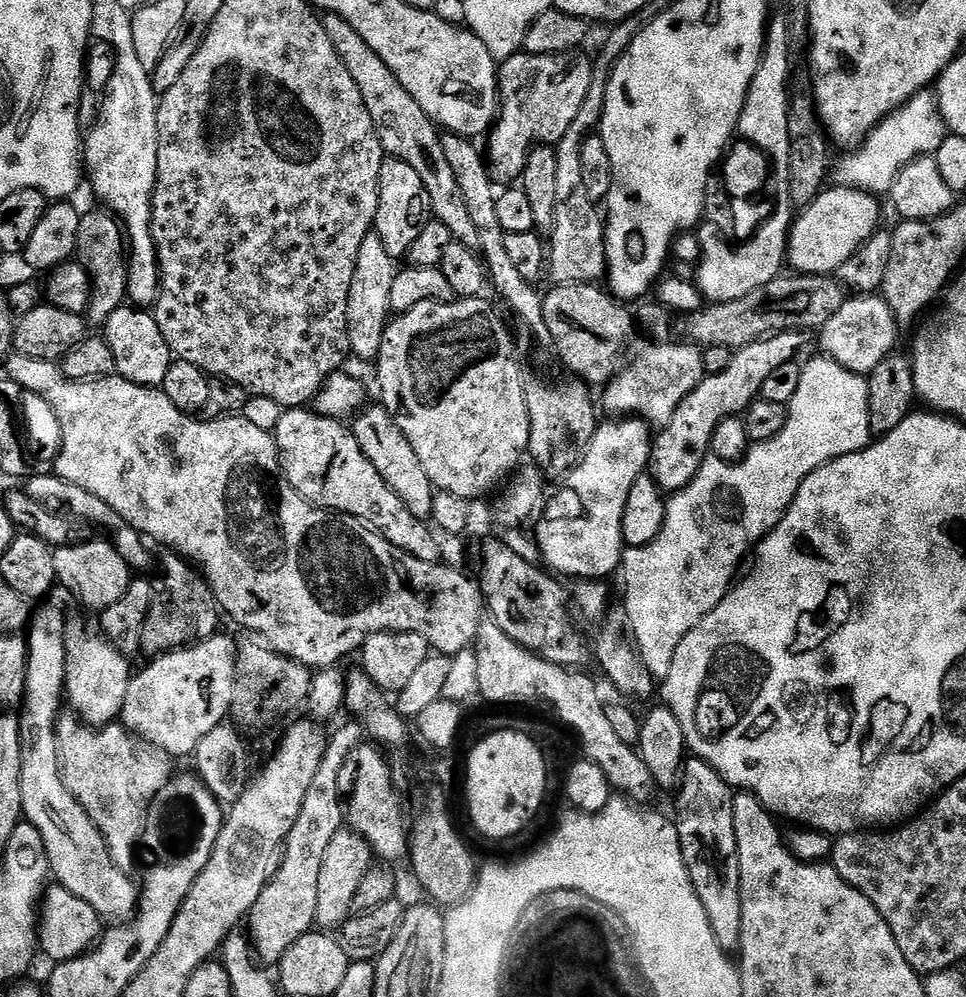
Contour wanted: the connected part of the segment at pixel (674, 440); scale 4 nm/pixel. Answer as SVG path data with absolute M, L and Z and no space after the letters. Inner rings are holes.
M779 332L745 348L737 348L732 352L726 370L705 375L700 385L686 394L686 398L682 398L670 422L655 433L652 441L650 475L657 488L668 494L675 494L692 481L702 462L710 455L714 430L718 430L718 426L726 418L740 416L758 399L762 382L766 382L766 377L777 366L786 366L786 362L799 357L799 352L804 348L804 339L806 336L803 332Z

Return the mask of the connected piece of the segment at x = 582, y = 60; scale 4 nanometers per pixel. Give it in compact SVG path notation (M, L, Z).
M521 50L499 65L498 115L486 136L486 160L493 181L519 181L532 149L537 145L555 146L562 134L570 130L570 122L582 110L582 102L592 85L593 61L583 54L577 50L535 56Z

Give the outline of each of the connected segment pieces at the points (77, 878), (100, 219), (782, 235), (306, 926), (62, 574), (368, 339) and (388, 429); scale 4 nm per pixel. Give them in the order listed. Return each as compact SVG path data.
M44 608L40 613L33 615L30 620L30 627L26 632L26 639L28 641L28 669L26 670L26 684L24 686L24 699L22 701L22 709L19 713L20 725L22 726L22 806L24 807L24 820L29 824L33 824L38 830L38 834L44 843L44 849L48 855L48 866L51 875L54 877L55 883L59 887L70 890L70 894L74 894L78 898L82 898L82 902L86 902L86 906L94 906L94 910L105 921L108 922L128 922L136 915L138 911L138 888L128 881L129 873L125 869L119 868L114 861L110 850L106 846L104 836L94 826L94 822L90 818L90 814L86 814L86 810L82 810L82 806L78 802L78 798L74 798L74 794L70 794L70 790L66 790L66 782L62 782L62 774L58 766L58 746L56 742L56 722L62 714L60 709L60 700L62 704L62 697L65 695L64 691L64 663L66 662L66 650L64 649L64 621L66 619L65 613L60 613L56 608Z
M107 210L85 211L78 226L78 263L92 277L92 301L88 304L86 320L89 325L104 326L115 312L121 311L128 295L128 257L126 233L117 217Z
M774 210L768 220L749 240L737 243L737 248L731 248L720 237L720 232L712 224L701 223L700 232L700 268L695 269L694 283L700 289L700 295L705 301L721 304L734 298L743 298L758 290L758 286L766 286L766 282L785 271L788 258L788 234L792 230L793 221L780 220L779 211Z
M352 723L342 725L333 736L331 733L327 737L328 745L322 766L318 766L318 774L314 774L314 782L302 801L302 811L298 813L298 819L294 821L288 839L284 841L282 859L275 865L272 875L268 877L268 884L262 894L258 894L258 902L254 902L246 917L247 935L251 939L255 955L265 965L279 965L286 950L290 950L290 946L298 942L298 938L313 931L316 924L318 873L322 871L322 857L334 834L341 832L346 824L346 808L342 796L340 800L340 771L344 768L344 760L351 761L356 749L366 740L364 725Z
M92 540L89 544L73 542L66 548L55 549L58 565L58 580L68 592L76 595L80 604L93 608L97 614L103 613L114 602L118 602L124 596L129 585L134 579L133 569L118 554L115 543L104 540Z
M376 231L362 238L362 250L358 250L358 262L354 266L354 282L348 299L348 346L353 357L375 361L380 354L384 331L390 319L390 290L398 271L397 261L388 253L382 238Z
M382 406L375 407L365 407L351 421L352 437L356 439L366 458L374 464L378 474L385 480L386 486L405 504L408 516L416 521L431 521L437 489L433 488L422 462L418 462L418 454L414 454L414 446L406 442L406 434L398 430L392 415Z

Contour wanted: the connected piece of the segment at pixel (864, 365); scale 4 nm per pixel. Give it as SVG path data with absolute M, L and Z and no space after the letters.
M856 294L844 303L842 310L838 310L834 318L830 318L830 322L826 322L819 329L818 336L821 346L824 347L821 348L823 355L838 362L846 370L867 377L874 370L874 366L878 366L878 362L882 362L882 358L886 358L897 347L896 331L896 318L888 311L888 303L883 295Z

